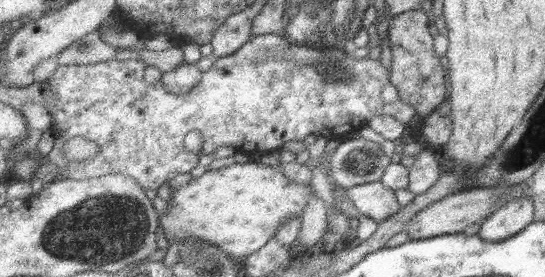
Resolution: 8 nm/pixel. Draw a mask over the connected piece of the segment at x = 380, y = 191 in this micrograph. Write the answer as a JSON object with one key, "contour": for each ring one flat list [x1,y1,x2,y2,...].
{"contour":[[374,181,344,189,345,196,352,202,360,215,369,217,378,224,388,220,401,210,396,192,386,188,382,181]]}

